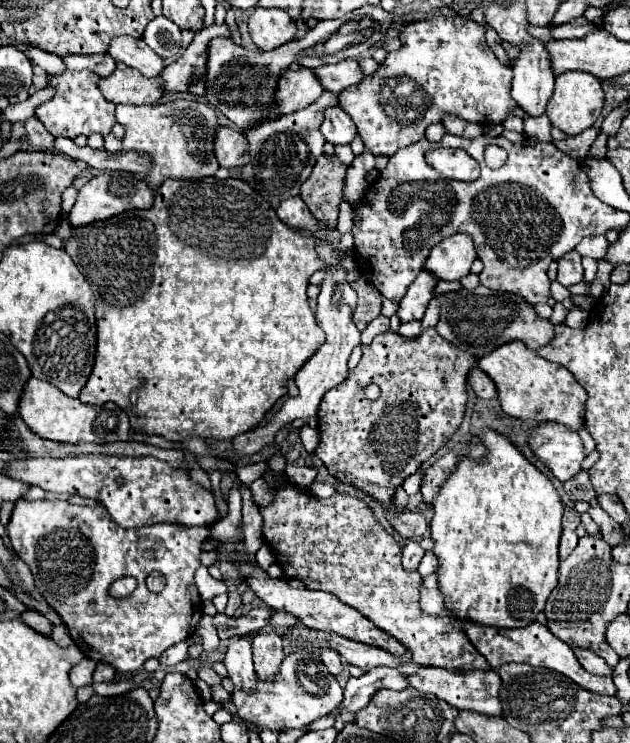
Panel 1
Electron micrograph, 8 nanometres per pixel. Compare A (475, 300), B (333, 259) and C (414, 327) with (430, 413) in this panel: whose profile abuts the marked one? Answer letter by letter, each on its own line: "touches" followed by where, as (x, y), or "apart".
A: touches (454, 344)
B: touches (329, 390)
C: touches (408, 337)

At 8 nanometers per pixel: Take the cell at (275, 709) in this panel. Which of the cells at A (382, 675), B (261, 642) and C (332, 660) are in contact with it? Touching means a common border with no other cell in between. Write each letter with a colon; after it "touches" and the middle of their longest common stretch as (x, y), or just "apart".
A: touches (342, 698)
B: touches (277, 671)
C: touches (326, 666)

